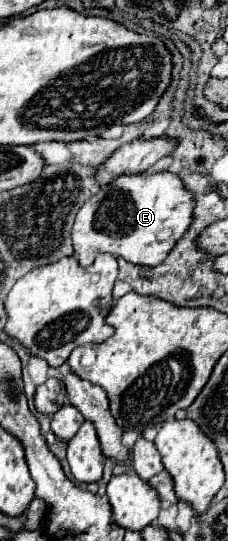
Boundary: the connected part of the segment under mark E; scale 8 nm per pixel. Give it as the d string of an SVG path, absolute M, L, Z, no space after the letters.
M121 174L91 196L77 212L71 230L75 246L73 256L81 262L81 266L89 266L101 252L123 256L131 264L157 266L189 230L191 220L193 194L185 190L185 184L177 174Z

